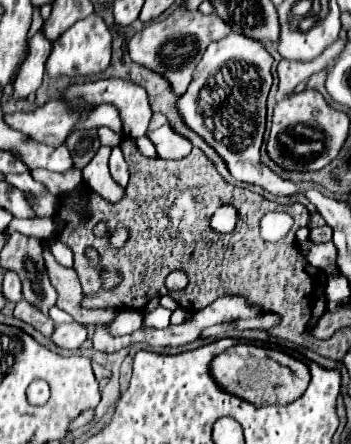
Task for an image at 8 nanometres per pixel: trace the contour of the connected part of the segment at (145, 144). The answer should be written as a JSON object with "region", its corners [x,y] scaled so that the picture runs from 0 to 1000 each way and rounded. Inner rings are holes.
{"region":[[[416,306],[387,313],[387,329],[413,351],[433,356],[450,351],[450,342],[444,342],[444,324]]]}

